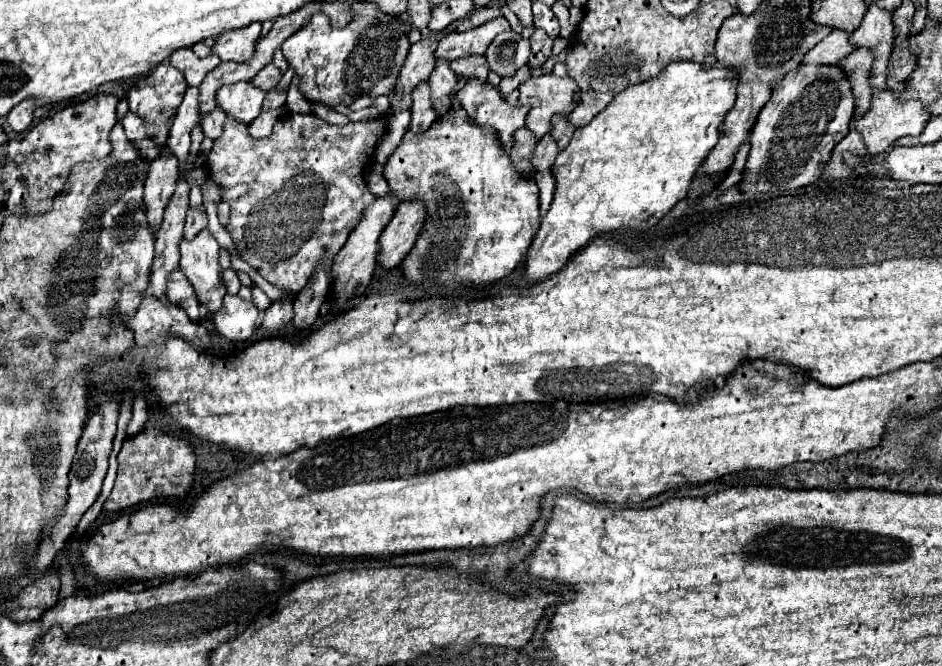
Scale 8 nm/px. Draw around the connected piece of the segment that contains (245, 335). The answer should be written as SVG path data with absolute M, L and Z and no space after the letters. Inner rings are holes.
M221 310L219 312L219 323L217 322L218 333L233 340L233 342L245 342L255 334L255 320L257 320L257 310ZM219 325L219 326L218 326Z

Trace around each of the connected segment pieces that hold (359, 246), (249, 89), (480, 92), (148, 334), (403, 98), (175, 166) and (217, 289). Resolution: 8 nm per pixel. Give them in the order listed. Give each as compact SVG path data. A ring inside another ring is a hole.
M387 192L385 196L379 196L375 198L363 212L359 224L355 226L355 230L349 234L345 246L339 250L339 254L335 256L333 260L333 266L331 266L331 278L333 278L333 296L341 296L341 298L347 298L347 296L357 296L357 294L363 294L367 284L371 282L371 276L373 276L373 270L375 270L375 264L377 264L377 254L379 254L379 236L381 232L385 230L387 222L393 218L393 212L397 208L399 200L393 192Z
M235 82L219 88L217 92L217 104L237 120L243 120L245 124L251 124L263 106L265 92L257 88L253 82Z
M469 78L457 92L457 102L465 108L475 124L491 126L497 130L499 140L505 148L513 146L513 134L525 126L529 106L511 106L499 92L499 88L479 78Z
M143 294L143 300L141 300L139 308L135 310L135 314L125 316L125 314L117 312L115 318L121 320L129 330L133 330L137 346L147 346L151 342L159 342L159 340L169 338L169 336L177 336L177 338L183 338L185 342L193 342L193 346L197 346L199 350L211 346L211 338L199 322L193 322L179 306L165 302L165 300L157 300L155 296L149 296L149 294Z
M435 38L419 40L419 42L415 42L411 46L409 56L407 56L407 60L405 60L405 64L401 68L401 74L399 74L397 94L391 96L391 108L393 110L411 108L411 90L421 80L427 80L429 74L435 68L435 48L437 48Z
M163 146L161 154L149 166L143 196L147 218L151 224L155 224L155 230L159 230L159 224L163 220L163 208L171 198L171 188L175 188L175 176L179 176L179 160L175 160L167 146Z
M203 228L195 238L191 238L191 240L183 238L179 248L181 248L181 270L189 278L191 286L195 288L199 302L205 304L207 310L217 312L221 308L223 296L225 296L225 284L223 284L223 278L221 278L223 268L219 266L219 244L217 244L217 240L209 232L209 228Z

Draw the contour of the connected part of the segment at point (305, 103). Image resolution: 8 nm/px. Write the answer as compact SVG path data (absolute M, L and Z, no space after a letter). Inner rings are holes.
M294 75L286 97L286 106L293 113L312 114L311 103L299 90L299 77Z

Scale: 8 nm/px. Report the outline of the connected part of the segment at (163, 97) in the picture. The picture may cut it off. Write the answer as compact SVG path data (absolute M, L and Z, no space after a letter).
M167 60L163 64L159 64L159 68L153 68L147 76L137 80L129 88L129 92L127 92L129 110L139 114L145 120L147 132L151 132L151 138L155 138L157 144L165 144L167 142L169 122L177 114L177 108L179 108L179 104L181 104L181 100L185 96L185 90L187 90L187 80L185 80L183 72L173 68Z

